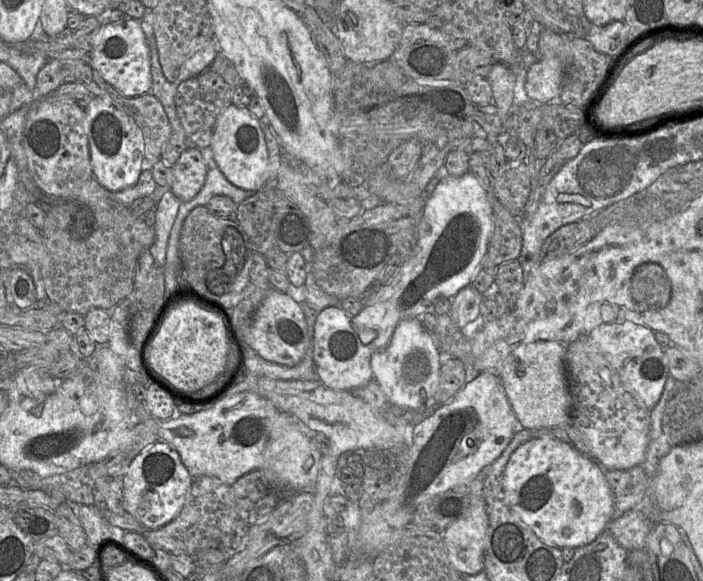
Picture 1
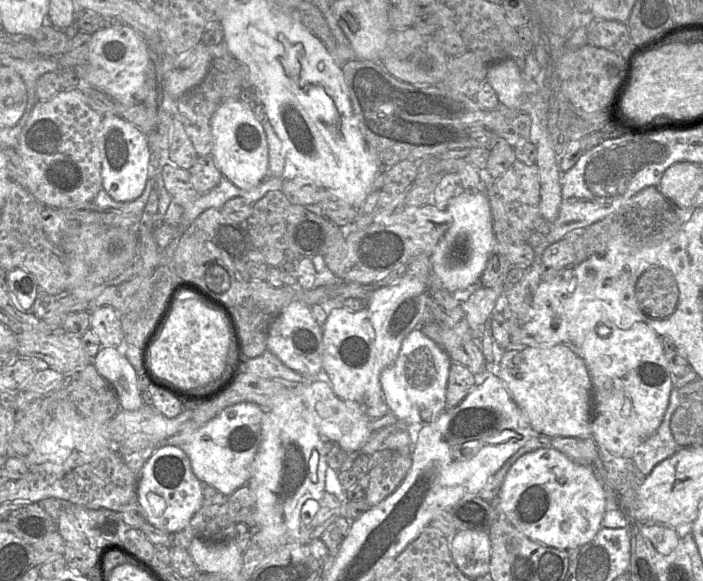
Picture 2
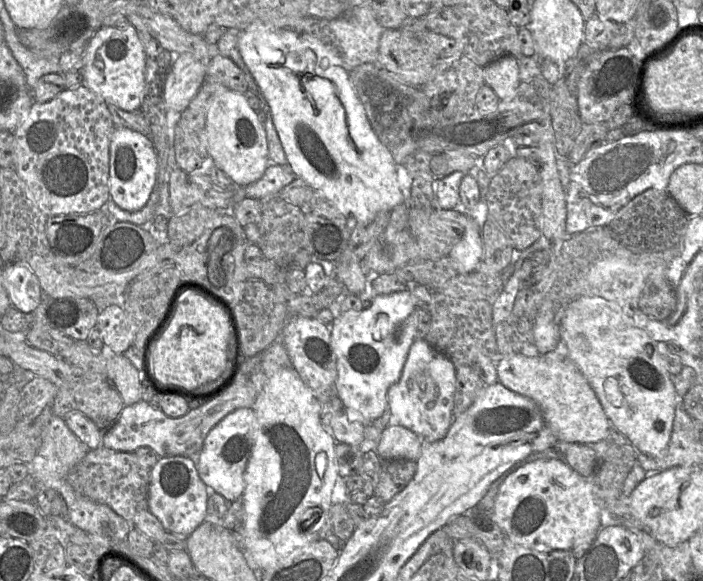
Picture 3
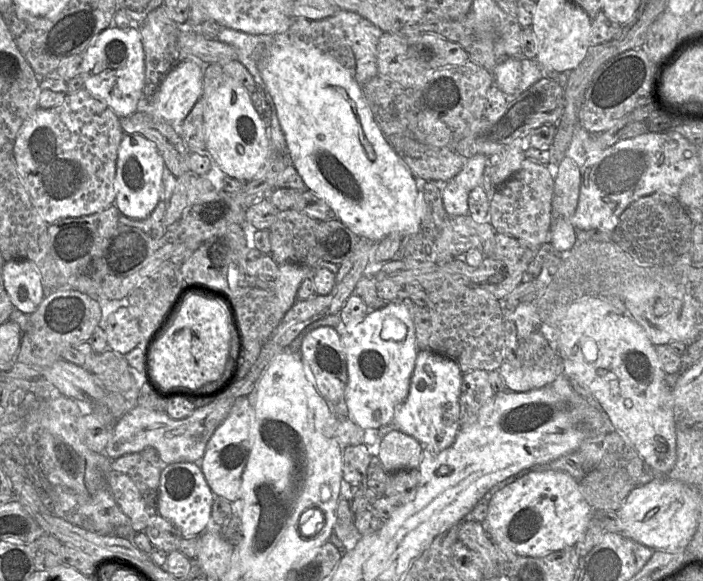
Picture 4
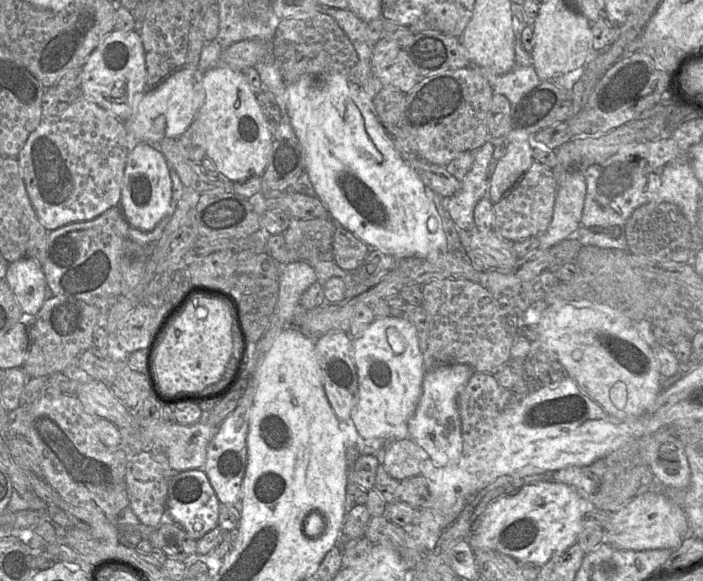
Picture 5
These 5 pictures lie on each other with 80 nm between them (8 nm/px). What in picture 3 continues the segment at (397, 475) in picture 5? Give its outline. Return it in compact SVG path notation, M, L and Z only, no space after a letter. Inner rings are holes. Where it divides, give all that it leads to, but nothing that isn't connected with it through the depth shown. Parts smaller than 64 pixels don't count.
M389 425L380 435L376 453L382 460L416 461L421 453L421 445L421 437L411 430L400 425Z

